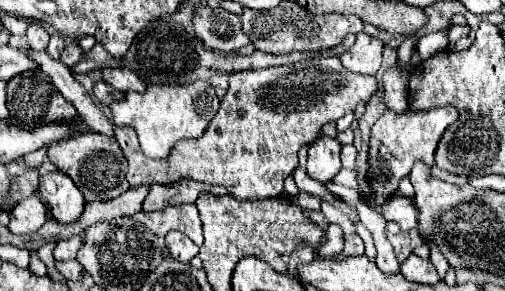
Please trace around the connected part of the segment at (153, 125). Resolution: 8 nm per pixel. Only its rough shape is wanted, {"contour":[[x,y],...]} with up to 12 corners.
{"contour":[[210,83],[150,85],[110,105],[150,159],[200,137],[218,111]]}

